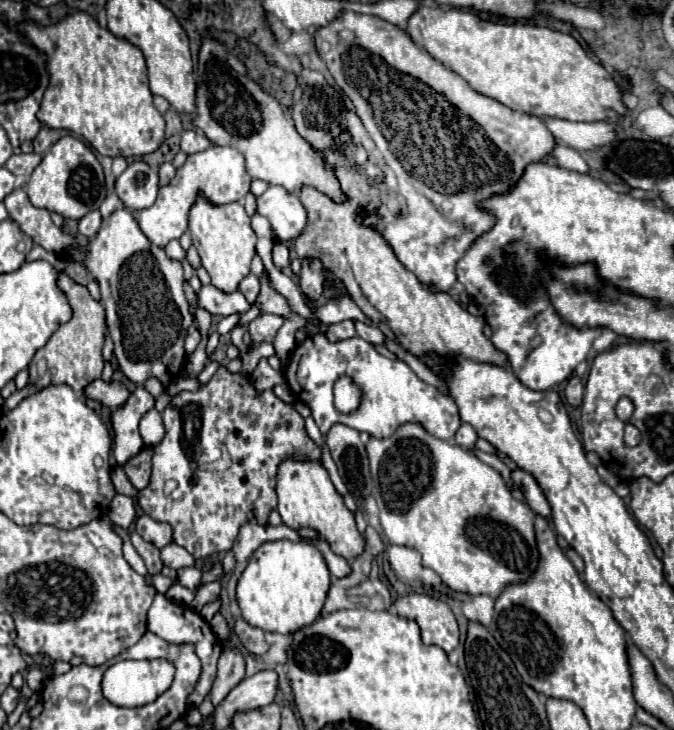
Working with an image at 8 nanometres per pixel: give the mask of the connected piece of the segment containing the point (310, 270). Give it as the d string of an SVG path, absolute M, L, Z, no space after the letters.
M304 260L302 262L302 272L300 272L300 290L302 294L314 302L322 296L324 292L324 268L320 260Z

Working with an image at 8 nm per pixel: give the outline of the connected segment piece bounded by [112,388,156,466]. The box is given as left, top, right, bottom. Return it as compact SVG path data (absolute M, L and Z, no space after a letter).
M136 388L126 404L112 414L112 428L114 428L114 460L118 466L124 466L130 458L134 458L142 448L144 440L138 432L140 418L154 408L156 400L144 388Z

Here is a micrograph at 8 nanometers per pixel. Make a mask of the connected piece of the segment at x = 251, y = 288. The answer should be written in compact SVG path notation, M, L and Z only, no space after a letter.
M248 274L248 276L240 282L240 292L246 296L246 300L248 300L250 304L254 304L256 298L258 298L258 294L260 294L260 282L258 282L258 278L256 278L254 274Z

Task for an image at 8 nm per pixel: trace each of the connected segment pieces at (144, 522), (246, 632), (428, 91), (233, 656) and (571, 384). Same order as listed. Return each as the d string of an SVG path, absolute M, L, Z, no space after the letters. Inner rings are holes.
M146 514L136 520L136 532L144 540L152 542L158 548L164 548L164 546L168 546L168 544L174 542L174 538L172 538L172 526L166 524L166 522L158 522L158 520L154 520L154 518L146 516Z
M234 624L234 632L242 644L244 650L248 650L254 656L262 656L268 648L266 640L264 640L264 630L254 628L250 624Z
M344 12L340 20L316 30L316 46L322 46L322 42L330 44L328 52L322 52L328 70L354 102L364 128L398 178L404 210L384 226L382 236L392 244L400 262L416 272L424 284L448 292L456 282L456 260L460 260L470 244L494 224L494 216L480 210L478 202L492 194L508 192L522 176L526 164L542 162L554 146L552 134L538 116L512 110L476 92L462 76L440 64L426 50L420 50L402 28L386 20ZM342 30L350 30L354 38L342 40L338 36Z
M224 642L224 652L218 660L218 676L210 690L212 704L220 704L220 700L244 680L244 656L240 650L228 650Z
M572 376L568 380L568 386L566 386L566 400L570 406L578 408L582 404L582 398L584 398L584 386L582 386L582 380L578 376Z

